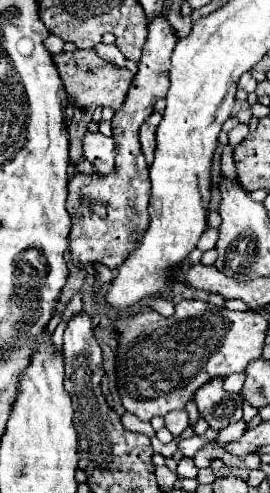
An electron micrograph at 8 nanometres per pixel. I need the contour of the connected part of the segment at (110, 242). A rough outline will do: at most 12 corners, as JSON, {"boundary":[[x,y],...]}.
{"boundary":[[155,18],[113,116],[115,172],[69,178],[71,260],[119,268],[149,224],[139,126],[167,96],[177,44]]}

